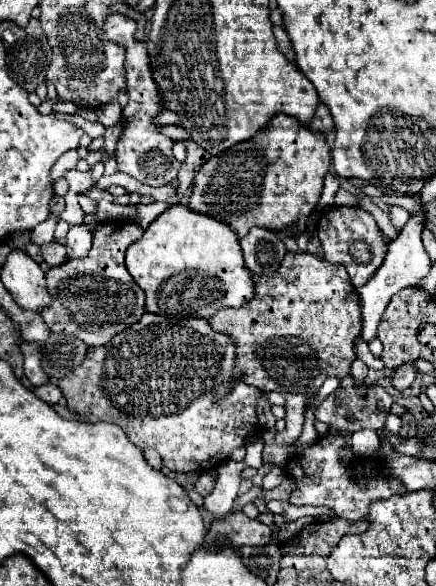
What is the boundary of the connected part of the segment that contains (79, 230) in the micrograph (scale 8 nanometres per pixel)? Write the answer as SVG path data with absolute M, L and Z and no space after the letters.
M85 224L71 226L67 232L67 256L69 258L85 258L91 250L93 236Z

